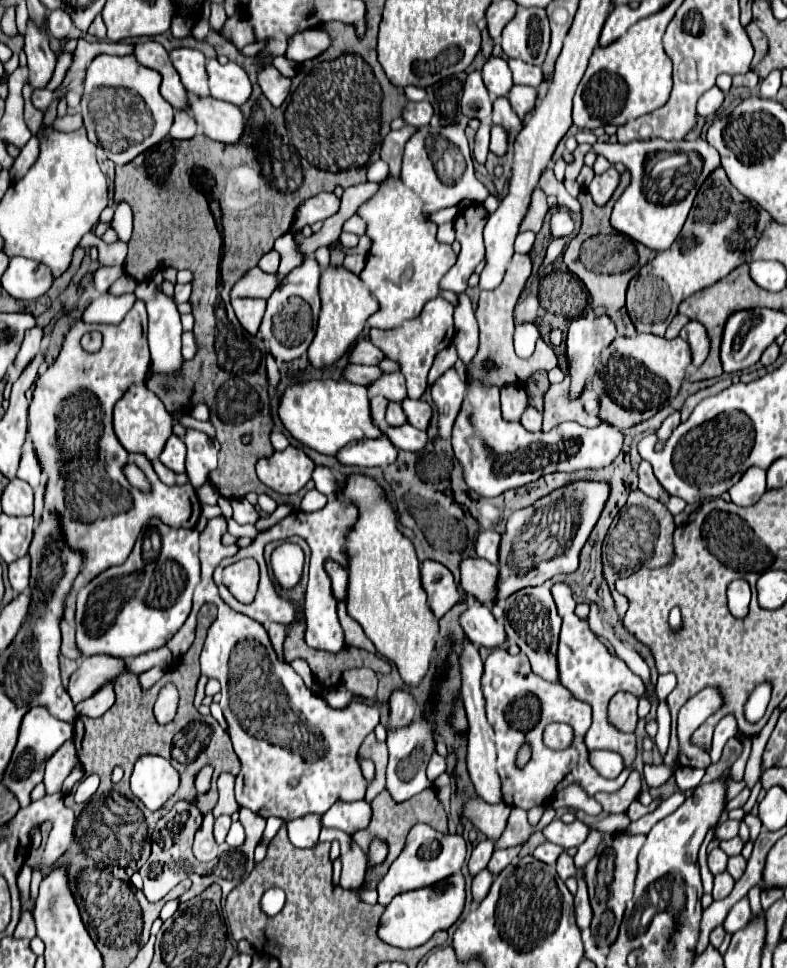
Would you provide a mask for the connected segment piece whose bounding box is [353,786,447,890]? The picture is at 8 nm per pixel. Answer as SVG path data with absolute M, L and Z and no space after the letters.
M433 786L425 788L421 794L413 796L411 800L405 800L405 802L395 802L395 800L391 798L391 794L389 794L387 790L383 790L383 792L371 802L371 808L373 808L373 818L371 818L369 826L367 826L365 830L357 832L357 834L353 836L353 840L359 844L359 848L363 850L363 854L369 856L369 844L371 844L375 838L379 838L379 840L383 840L383 842L389 846L389 854L387 854L387 858L385 858L381 864L371 866L371 868L367 870L365 882L363 882L363 888L361 888L361 890L367 890L367 888L369 888L369 890L375 890L375 888L377 888L379 880L387 874L389 866L393 864L393 860L395 860L395 858L399 856L399 852L403 850L405 838L407 838L409 830L411 830L415 824L425 822L425 824L429 824L431 828L435 828L435 830L439 830L439 832L447 832L447 814L445 814L443 804L439 802L437 792L435 792Z

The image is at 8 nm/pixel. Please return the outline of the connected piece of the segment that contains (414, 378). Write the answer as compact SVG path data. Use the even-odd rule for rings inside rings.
M437 296L425 304L423 312L417 318L405 320L401 326L393 330L371 328L369 336L371 336L371 342L385 352L387 358L397 360L401 364L401 372L407 378L407 394L417 400L427 388L427 374L433 364L433 358L437 356L439 350L447 348L453 342L453 336L455 336L453 304L447 302L443 296Z

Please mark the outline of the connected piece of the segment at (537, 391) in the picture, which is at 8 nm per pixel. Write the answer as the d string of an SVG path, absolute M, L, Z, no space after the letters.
M541 370L539 374L535 374L535 378L525 386L527 394L529 394L529 406L537 408L539 412L543 410L543 396L549 390L549 380L547 380L547 372Z

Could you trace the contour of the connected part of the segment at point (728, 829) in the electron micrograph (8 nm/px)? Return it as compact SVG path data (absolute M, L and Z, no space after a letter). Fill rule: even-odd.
M725 820L723 824L719 824L717 828L715 828L715 840L731 840L731 838L735 838L737 836L737 830L739 830L739 822L737 820Z

